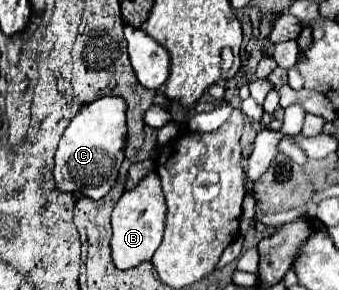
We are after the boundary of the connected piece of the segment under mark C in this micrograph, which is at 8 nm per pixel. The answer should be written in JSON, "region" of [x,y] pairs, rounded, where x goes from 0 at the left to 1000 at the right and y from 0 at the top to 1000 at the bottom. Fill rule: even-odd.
{"region":[[[304,334],[239,369],[239,383],[209,410],[198,452],[174,486],[162,528],[162,631],[174,659],[204,659],[257,672],[268,686],[298,686],[339,638],[351,583],[369,548],[375,486],[375,348],[357,334]]]}

